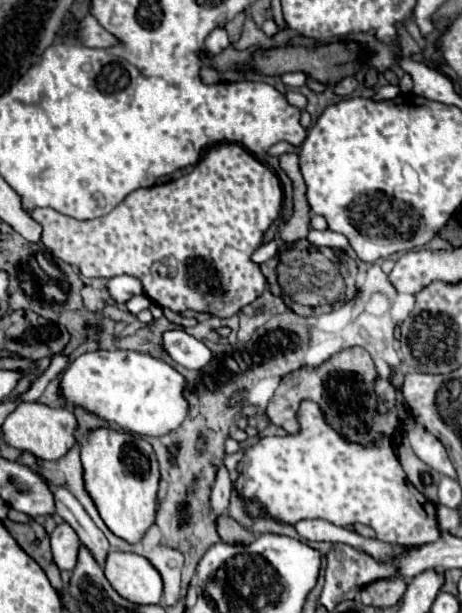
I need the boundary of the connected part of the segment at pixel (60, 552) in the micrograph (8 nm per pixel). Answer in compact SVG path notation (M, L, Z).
M61 521L55 531L51 533L51 549L53 549L53 559L59 569L73 569L77 563L77 553L79 553L81 541L75 533L75 529Z

